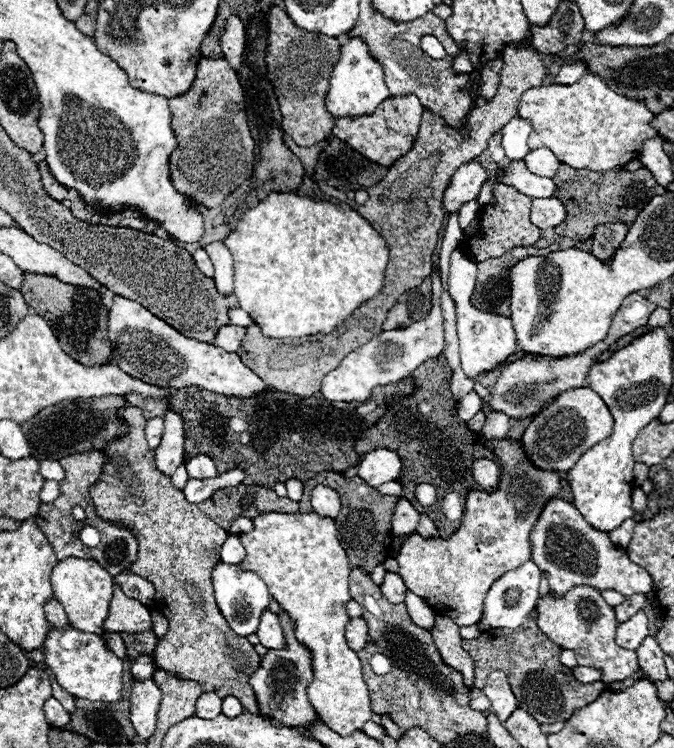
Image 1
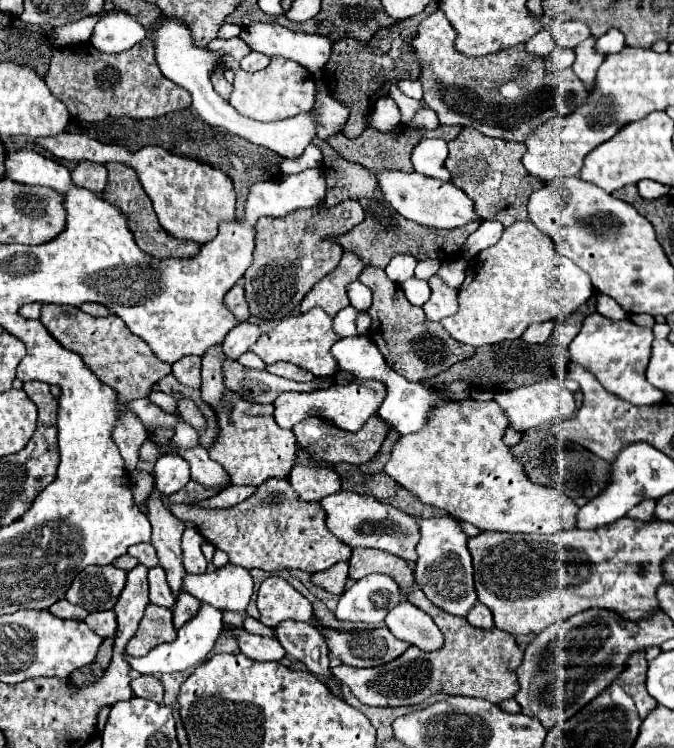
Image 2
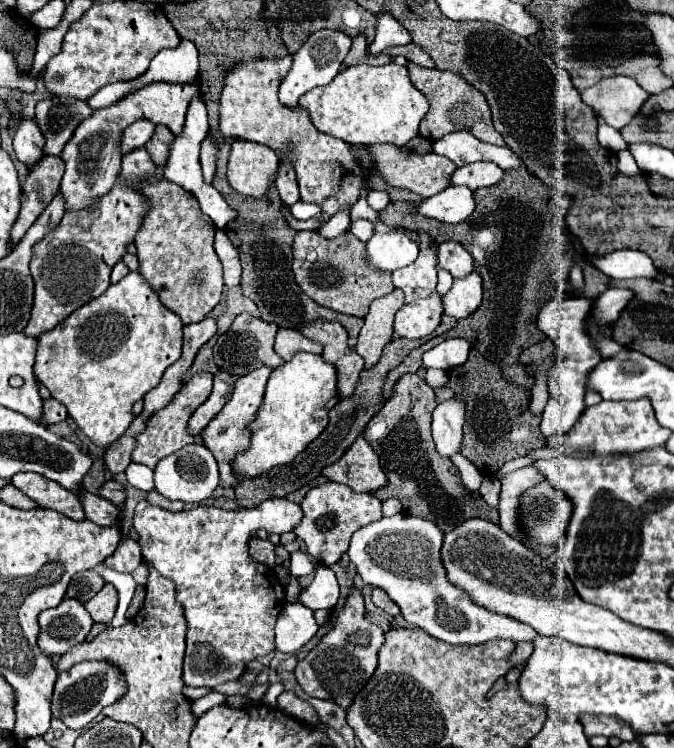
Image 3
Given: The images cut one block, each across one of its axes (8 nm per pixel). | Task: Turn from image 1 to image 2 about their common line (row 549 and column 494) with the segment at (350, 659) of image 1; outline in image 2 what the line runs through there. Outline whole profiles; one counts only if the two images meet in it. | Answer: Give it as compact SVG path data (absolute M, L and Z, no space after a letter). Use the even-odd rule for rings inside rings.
M530 220L516 222L514 226L508 226L502 234L502 238L482 250L468 266L468 276L464 284L458 288L458 302L460 308L454 316L448 316L442 320L442 326L450 332L450 336L462 344L470 346L484 346L484 344L496 344L502 340L516 340L522 336L522 330L534 322L546 322L546 320L562 320L568 314L572 314L580 304L584 304L594 294L594 286L574 262L570 262L566 256L560 256L554 248L552 238L548 234L540 232L536 226L532 226Z

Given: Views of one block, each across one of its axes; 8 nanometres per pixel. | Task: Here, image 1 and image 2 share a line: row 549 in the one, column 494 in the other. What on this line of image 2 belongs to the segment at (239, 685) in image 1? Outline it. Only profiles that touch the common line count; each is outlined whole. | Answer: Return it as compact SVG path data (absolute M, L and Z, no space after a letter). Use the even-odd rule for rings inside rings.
M466 126L456 140L448 142L448 148L450 154L446 160L446 168L450 172L450 182L474 200L476 216L480 216L482 220L498 220L504 226L512 226L518 220L528 220L528 198L544 182L530 176L522 166L522 154L526 152L524 144L488 138L476 128Z

